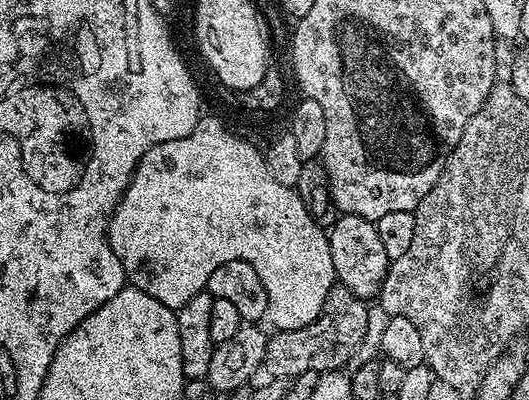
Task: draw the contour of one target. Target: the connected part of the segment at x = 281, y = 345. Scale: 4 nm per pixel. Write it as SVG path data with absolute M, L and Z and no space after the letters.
M334 285L327 293L323 309L311 325L303 325L303 329L291 329L290 331L274 330L268 336L269 344L265 350L264 370L274 379L284 379L291 381L308 371L324 373L327 371L336 371L344 368L345 362L356 353L361 347L361 342L365 339L365 334L369 331L369 311L366 300L355 297L346 287Z

